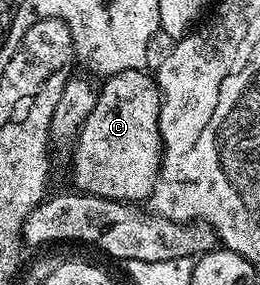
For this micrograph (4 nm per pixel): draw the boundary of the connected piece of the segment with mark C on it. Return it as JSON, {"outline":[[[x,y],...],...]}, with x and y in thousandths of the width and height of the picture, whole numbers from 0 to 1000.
{"outline":[[[562,242],[546,246],[485,246],[462,260],[423,263],[408,277],[412,288],[377,319],[365,361],[358,365],[358,393],[342,393],[342,407],[327,421],[327,435],[304,449],[304,481],[285,488],[281,516],[288,530],[273,540],[273,625],[288,635],[285,663],[323,681],[354,681],[377,695],[415,695],[419,702],[450,702],[454,709],[485,709],[492,716],[550,716],[577,698],[581,677],[596,670],[596,632],[612,604],[612,572],[627,565],[627,495],[612,484],[612,365],[619,333],[612,323],[612,291],[592,270],[565,263]]]}

